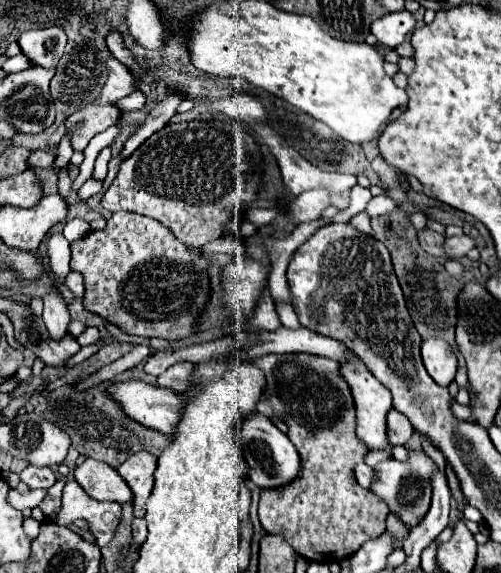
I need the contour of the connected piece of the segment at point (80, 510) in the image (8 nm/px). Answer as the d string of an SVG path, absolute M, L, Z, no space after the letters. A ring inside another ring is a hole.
M69 481L63 489L63 503L57 517L61 525L73 523L77 519L87 519L97 545L105 547L113 539L121 521L121 505L109 501L99 503L89 497L77 481Z

